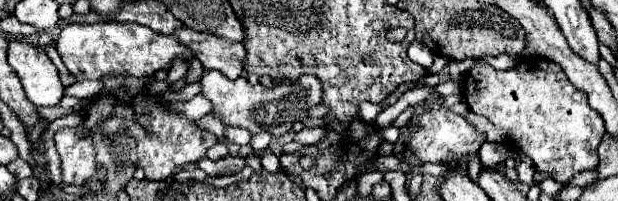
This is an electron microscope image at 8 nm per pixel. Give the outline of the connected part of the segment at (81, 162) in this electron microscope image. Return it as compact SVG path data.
M64 127L56 133L56 149L62 159L62 175L68 185L84 185L92 175L104 175L94 161L94 147L90 137L82 137L82 127Z

